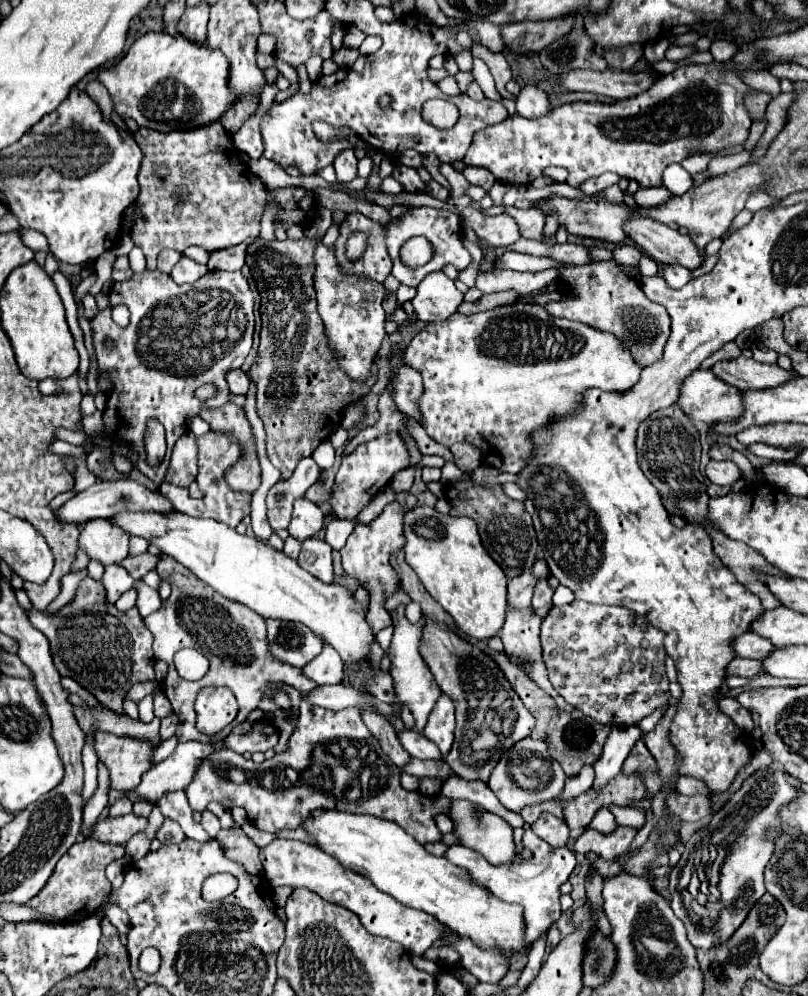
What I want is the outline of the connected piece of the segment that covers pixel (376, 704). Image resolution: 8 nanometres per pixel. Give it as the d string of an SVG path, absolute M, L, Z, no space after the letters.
M336 684L336 686L318 686L316 692L308 694L308 696L302 696L302 700L310 700L318 706L324 706L324 708L330 708L330 710L340 710L340 708L348 708L348 706L354 706L354 708L362 708L362 710L374 710L376 714L384 716L392 728L396 732L400 730L406 730L406 726L402 724L400 716L394 714L392 706L390 704L384 704L380 700L372 700L372 698L366 698L362 692L358 692L356 688L348 686L348 684Z

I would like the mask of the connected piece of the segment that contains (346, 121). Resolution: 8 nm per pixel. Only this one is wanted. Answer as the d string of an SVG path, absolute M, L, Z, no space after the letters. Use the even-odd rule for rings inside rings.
M406 20L398 30L384 34L384 46L366 58L364 72L358 74L352 68L340 68L332 76L320 76L314 80L310 94L294 94L282 102L274 102L272 108L262 116L260 124L264 156L284 168L296 164L304 176L316 174L320 168L330 166L338 152L350 148L350 144L346 140L322 142L314 134L312 122L324 120L334 128L354 130L366 144L392 156L400 156L406 148L414 148L420 154L434 152L440 162L460 162L472 142L474 132L500 124L508 118L508 112L502 102L474 102L466 94L460 94L458 98L446 96L428 78L428 60L438 54L447 54L446 42L450 37L451 34L443 27L426 24L422 20ZM384 94L388 94L392 102L390 106L380 108L378 98ZM430 98L444 98L458 106L460 120L452 130L438 130L422 120L422 104Z

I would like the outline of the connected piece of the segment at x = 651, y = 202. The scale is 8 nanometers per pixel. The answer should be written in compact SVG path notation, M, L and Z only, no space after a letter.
M640 188L634 194L634 200L636 200L638 206L656 206L656 204L662 204L668 198L670 198L668 188Z

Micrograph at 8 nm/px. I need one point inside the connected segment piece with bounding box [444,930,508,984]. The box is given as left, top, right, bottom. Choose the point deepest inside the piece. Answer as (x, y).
(489, 966)

